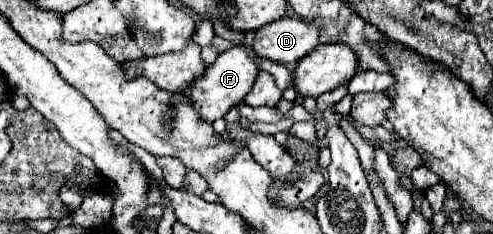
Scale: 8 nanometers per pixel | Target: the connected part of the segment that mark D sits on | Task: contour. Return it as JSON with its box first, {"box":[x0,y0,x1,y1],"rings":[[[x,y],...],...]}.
{"box":[252,18,318,64],"rings":[[[282,18],[254,32],[252,48],[258,58],[294,64],[318,46],[318,28],[300,18]]]}

